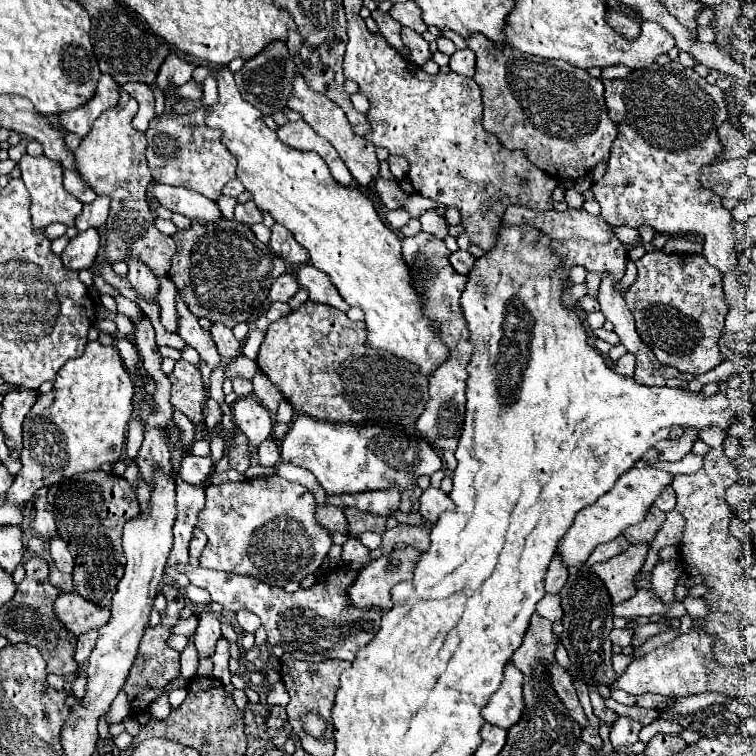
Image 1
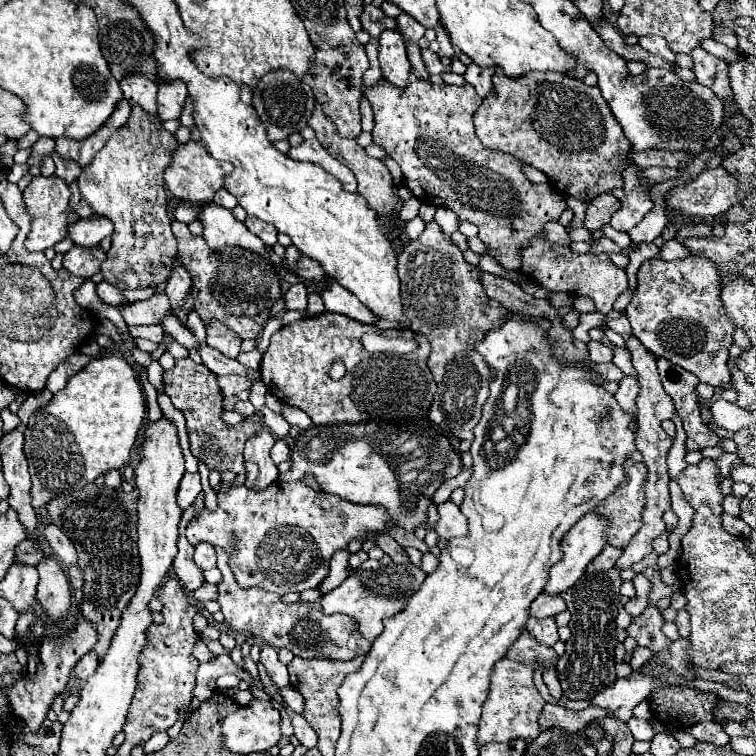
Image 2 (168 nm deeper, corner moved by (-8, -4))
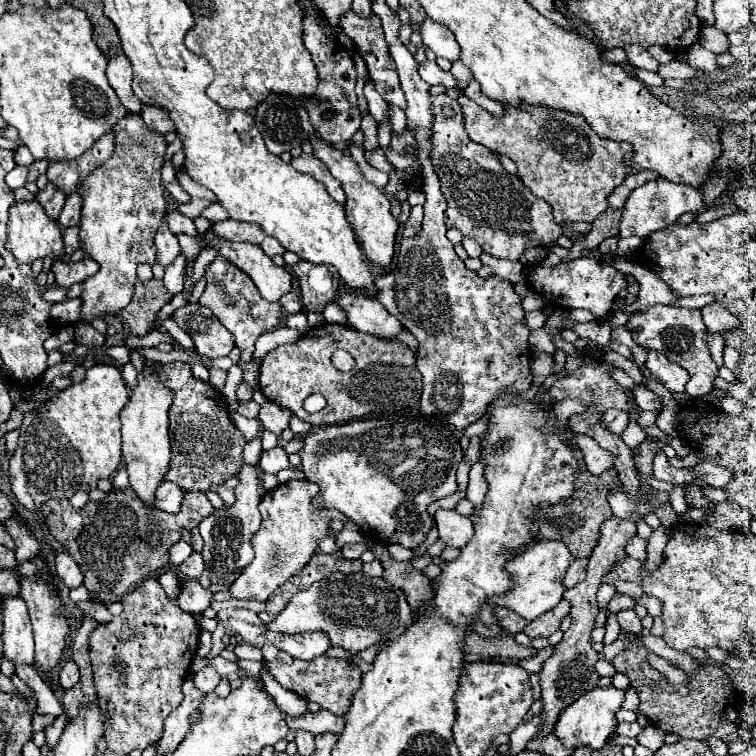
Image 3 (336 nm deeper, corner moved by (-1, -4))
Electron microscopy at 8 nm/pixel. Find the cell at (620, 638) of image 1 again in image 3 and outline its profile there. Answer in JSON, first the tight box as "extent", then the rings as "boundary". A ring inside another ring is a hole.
{"extent":[617,609,643,635],"boundary":[[[627,609],[627,611],[619,611],[617,613],[617,619],[619,619],[619,625],[625,633],[633,633],[633,635],[639,635],[643,631],[643,625],[641,625],[641,619],[637,617],[637,613],[633,609]]]}

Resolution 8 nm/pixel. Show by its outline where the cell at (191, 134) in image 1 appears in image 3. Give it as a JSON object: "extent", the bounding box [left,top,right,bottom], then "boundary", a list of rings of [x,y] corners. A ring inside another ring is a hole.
{"extent":[165,179,191,203],"boundary":[[[175,179],[175,181],[171,181],[171,183],[165,183],[165,189],[179,201],[179,203],[187,203],[189,199],[191,199],[191,195],[179,185],[179,181]]]}

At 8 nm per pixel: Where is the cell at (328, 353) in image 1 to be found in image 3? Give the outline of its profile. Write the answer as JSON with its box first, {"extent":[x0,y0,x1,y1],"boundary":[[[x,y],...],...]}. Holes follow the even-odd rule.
{"extent":[259,323,423,427],"boundary":[[[323,323],[309,329],[299,341],[281,345],[265,355],[259,367],[259,389],[269,401],[293,411],[313,427],[367,417],[415,417],[419,415],[419,397],[423,389],[421,373],[415,367],[415,351],[399,339],[381,339],[347,325]],[[337,349],[347,349],[351,353],[355,359],[353,371],[343,373],[333,367],[331,355]],[[313,393],[323,395],[327,405],[319,413],[305,413],[303,401]]]}

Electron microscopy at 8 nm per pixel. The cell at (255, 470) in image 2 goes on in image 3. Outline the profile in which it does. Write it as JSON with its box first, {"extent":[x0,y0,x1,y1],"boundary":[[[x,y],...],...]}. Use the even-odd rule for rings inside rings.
{"extent":[199,463,261,591],"boundary":[[[241,463],[241,469],[237,473],[239,485],[235,487],[235,495],[237,501],[233,503],[233,507],[227,511],[231,517],[221,517],[215,515],[211,517],[213,533],[207,533],[207,517],[199,523],[199,533],[205,541],[203,545],[203,559],[205,559],[205,571],[201,575],[201,585],[209,591],[225,591],[229,589],[229,585],[233,583],[233,579],[253,561],[253,547],[249,543],[249,539],[253,537],[253,533],[259,529],[261,525],[261,515],[259,515],[259,499],[261,499],[261,479],[259,479],[259,465],[249,465],[249,463]]]}

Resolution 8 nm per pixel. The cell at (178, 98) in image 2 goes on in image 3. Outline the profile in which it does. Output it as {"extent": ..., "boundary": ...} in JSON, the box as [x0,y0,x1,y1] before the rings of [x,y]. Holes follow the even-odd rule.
{"extent":[141,105,175,135],"boundary":[[[143,105],[141,117],[143,117],[143,121],[145,121],[153,131],[157,131],[157,133],[167,135],[167,133],[175,131],[173,121],[169,121],[169,113],[165,113],[165,111],[163,111],[161,107],[157,107],[157,105]]]}

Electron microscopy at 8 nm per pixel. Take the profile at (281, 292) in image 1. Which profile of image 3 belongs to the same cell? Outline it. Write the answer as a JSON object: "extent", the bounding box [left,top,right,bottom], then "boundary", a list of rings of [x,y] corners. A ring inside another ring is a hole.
{"extent":[279,291,303,313],"boundary":[[[295,291],[285,293],[279,303],[281,303],[281,307],[283,307],[285,313],[299,313],[299,311],[303,309],[303,307],[301,307],[301,299],[299,299],[299,295],[297,295]]]}

